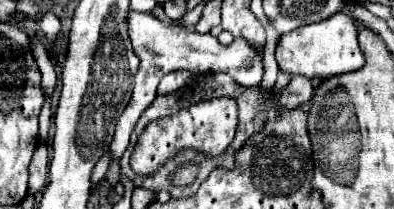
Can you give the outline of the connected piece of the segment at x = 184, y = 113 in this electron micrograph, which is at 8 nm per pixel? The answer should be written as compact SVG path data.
M216 98L192 104L190 108L182 108L170 118L150 122L132 152L130 166L138 174L152 174L162 162L172 158L180 148L196 148L206 152L210 158L216 158L232 142L234 130L236 130L236 102L232 98Z

